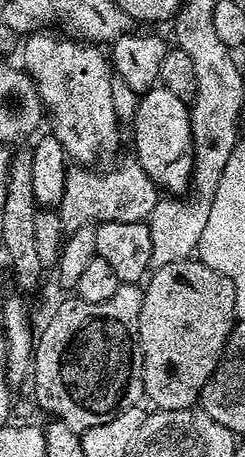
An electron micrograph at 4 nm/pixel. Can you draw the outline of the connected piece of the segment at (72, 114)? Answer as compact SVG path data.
M35 30L25 37L26 45L22 48L23 62L21 63L38 86L48 124L50 120L51 126L49 127L54 136L63 144L67 157L82 166L93 165L97 156L104 155L109 148L114 148L118 144L120 121L112 108L113 86L116 83L112 65L107 53L101 47L71 38L66 34L53 36L52 33L46 31L50 30Z

